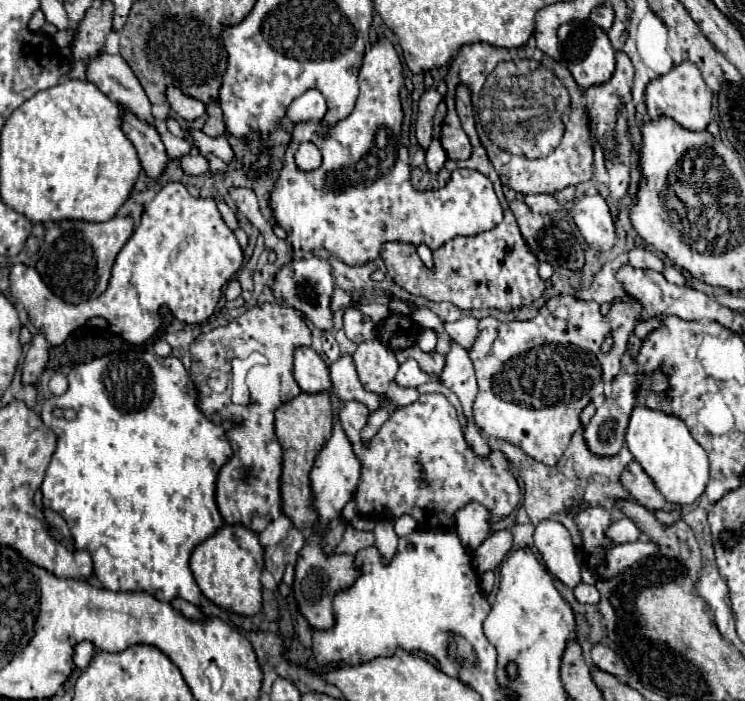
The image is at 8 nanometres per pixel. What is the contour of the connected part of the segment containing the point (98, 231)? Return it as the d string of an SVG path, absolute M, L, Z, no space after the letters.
M114 216L106 222L86 220L60 220L54 222L44 236L38 250L36 270L44 284L64 302L80 304L98 298L108 288L112 264L134 232L134 220L130 216Z

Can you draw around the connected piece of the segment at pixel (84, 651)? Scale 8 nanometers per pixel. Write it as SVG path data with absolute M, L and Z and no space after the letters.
M80 642L80 644L76 644L74 646L74 664L76 664L76 668L84 670L88 666L92 654L94 654L92 642Z

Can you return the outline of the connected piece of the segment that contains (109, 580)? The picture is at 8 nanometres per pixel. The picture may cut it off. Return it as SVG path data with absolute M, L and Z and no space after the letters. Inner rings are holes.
M134 348L134 350L130 350L130 354L110 354L110 356L96 358L88 364L74 366L68 374L68 390L62 396L48 398L42 406L42 420L56 434L56 450L48 464L46 474L44 474L44 482L40 486L42 504L44 504L44 508L58 512L68 522L68 528L72 532L76 548L90 552L90 556L94 560L94 574L102 582L102 586L108 590L144 590L162 602L170 602L176 596L188 600L192 604L200 602L202 592L194 582L194 576L188 566L188 558L190 558L190 552L194 550L194 546L198 546L202 540L212 536L224 524L224 520L216 508L214 490L216 490L218 470L232 456L232 448L226 438L226 426L214 424L212 420L208 420L198 410L196 402L198 402L196 388L178 358L174 358L174 356L162 358L162 356L156 356L150 348ZM54 406L72 406L76 410L76 418L70 422L66 422L62 418L54 418L52 416Z

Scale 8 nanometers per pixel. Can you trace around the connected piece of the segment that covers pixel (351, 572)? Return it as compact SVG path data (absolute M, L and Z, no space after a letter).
M310 536L298 556L298 564L296 564L296 578L294 578L294 596L296 602L300 606L300 612L306 616L306 620L310 622L312 628L330 628L334 624L334 616L332 616L332 596L342 590L348 588L354 580L356 580L358 572L354 568L354 558L352 556L324 556L322 548L320 548L320 538L318 536Z

